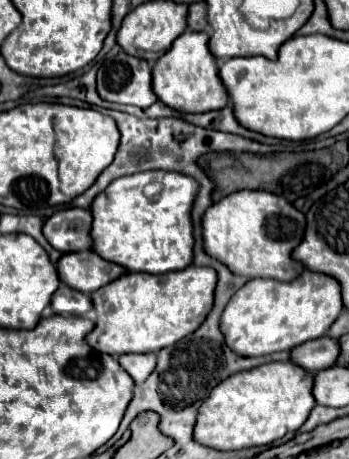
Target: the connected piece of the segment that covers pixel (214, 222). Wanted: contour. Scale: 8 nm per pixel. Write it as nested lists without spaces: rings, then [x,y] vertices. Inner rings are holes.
[[[239,190],[223,200],[211,204],[201,220],[203,228],[203,250],[225,264],[231,274],[243,276],[243,278],[273,278],[279,282],[291,282],[295,280],[295,260],[291,260],[293,248],[301,242],[305,232],[305,216],[289,206],[285,198],[277,198],[275,194],[265,194],[261,190]]]

